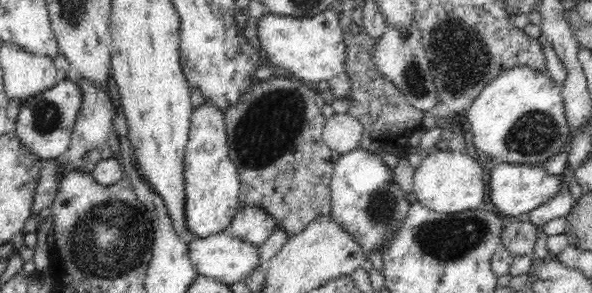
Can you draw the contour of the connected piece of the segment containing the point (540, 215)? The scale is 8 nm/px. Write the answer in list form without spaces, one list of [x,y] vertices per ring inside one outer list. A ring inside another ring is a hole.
[[[566,167],[566,169],[562,171],[562,189],[560,189],[554,197],[550,197],[546,203],[542,203],[542,205],[529,211],[529,221],[536,225],[543,226],[546,225],[548,221],[552,221],[552,219],[567,216],[575,204],[575,199],[569,190],[570,184],[574,181],[575,170]]]

